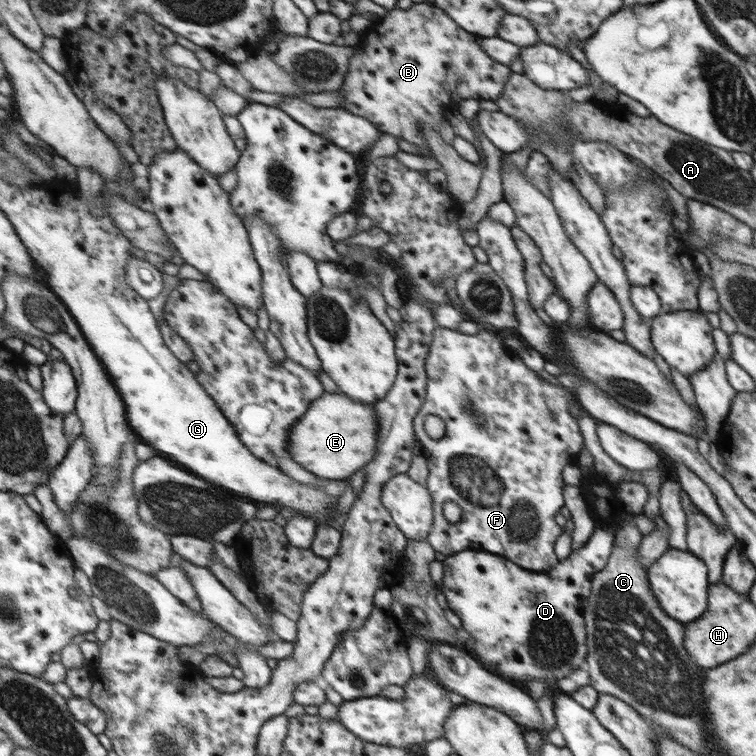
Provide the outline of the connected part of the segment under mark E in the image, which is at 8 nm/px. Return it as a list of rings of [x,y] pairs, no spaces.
[[[325,391],[318,402],[314,402],[314,406],[309,408],[310,414],[306,414],[306,418],[298,422],[298,430],[294,430],[294,442],[290,442],[291,459],[323,481],[348,481],[355,472],[364,469],[373,460],[378,450],[381,418],[376,406],[358,403],[358,400],[350,399],[346,394],[338,394],[338,391]]]

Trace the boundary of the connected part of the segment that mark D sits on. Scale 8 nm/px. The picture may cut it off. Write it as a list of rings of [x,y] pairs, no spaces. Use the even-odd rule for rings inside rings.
[[[598,525],[585,545],[573,550],[568,558],[559,559],[558,566],[549,571],[526,570],[511,560],[486,551],[463,550],[447,556],[443,561],[443,582],[439,587],[448,601],[448,608],[460,618],[476,642],[466,644],[466,650],[484,667],[512,682],[528,682],[537,678],[568,676],[578,667],[586,669],[586,630],[584,630],[584,602],[592,592],[592,580],[598,567],[609,562],[617,525]]]

